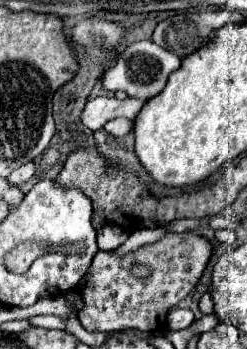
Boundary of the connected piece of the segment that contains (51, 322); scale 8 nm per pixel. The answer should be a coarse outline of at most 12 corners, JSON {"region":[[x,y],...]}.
{"region":[[33,316],[31,326],[65,330],[59,316]]}

